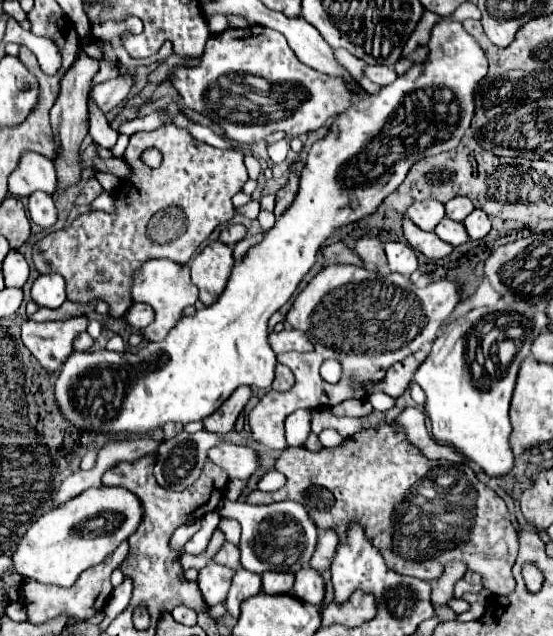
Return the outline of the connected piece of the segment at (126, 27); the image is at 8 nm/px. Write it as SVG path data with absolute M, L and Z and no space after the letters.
M130 17L130 19L126 19L126 23L104 23L104 25L92 27L92 39L98 41L104 47L106 57L118 67L130 69L130 67L138 67L138 65L152 65L152 63L156 63L160 59L166 59L174 53L172 43L164 43L154 57L148 57L148 59L130 57L128 51L122 45L122 33L132 33L132 35L142 33L142 21Z

